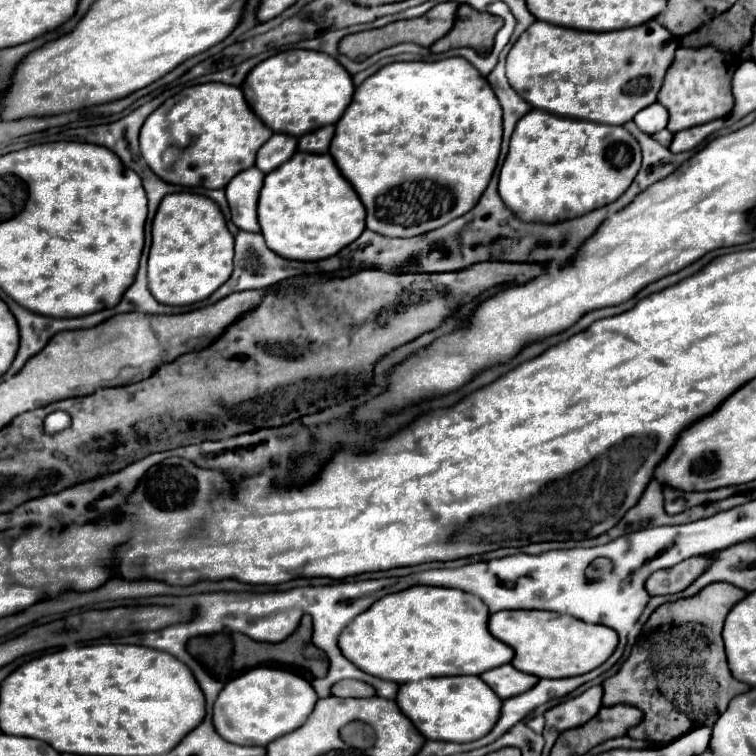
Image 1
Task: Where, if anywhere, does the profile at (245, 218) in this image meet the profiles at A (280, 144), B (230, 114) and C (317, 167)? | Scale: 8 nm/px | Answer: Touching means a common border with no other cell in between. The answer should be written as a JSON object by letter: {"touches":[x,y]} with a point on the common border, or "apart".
{"A":{"touches":[259,169]},"B":{"touches":[237,174]},"C":{"touches":[257,203]}}

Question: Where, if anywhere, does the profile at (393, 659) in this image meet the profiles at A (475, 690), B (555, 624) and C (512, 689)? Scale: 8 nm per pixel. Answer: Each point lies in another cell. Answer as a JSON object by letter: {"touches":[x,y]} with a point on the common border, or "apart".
{"A":{"touches":[455,675]},"B":{"touches":[500,640]},"C":{"touches":[494,668]}}

